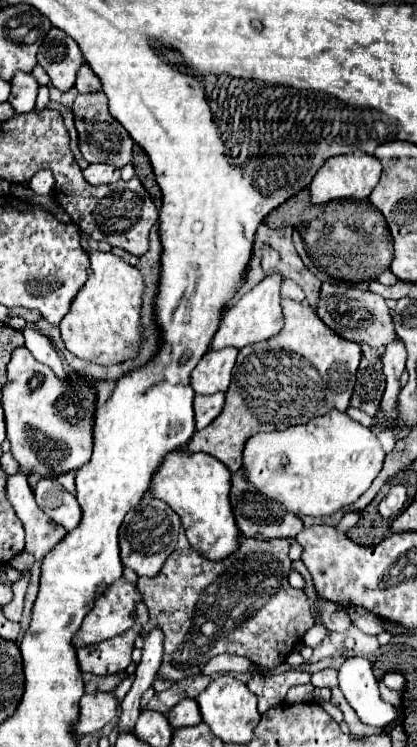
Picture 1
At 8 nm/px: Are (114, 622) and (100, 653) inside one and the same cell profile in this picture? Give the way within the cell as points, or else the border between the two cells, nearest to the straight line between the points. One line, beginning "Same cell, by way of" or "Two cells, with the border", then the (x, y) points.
Two cells, with the border (76, 649), (95, 645), (128, 632), (135, 625), (138, 603), (144, 601)

